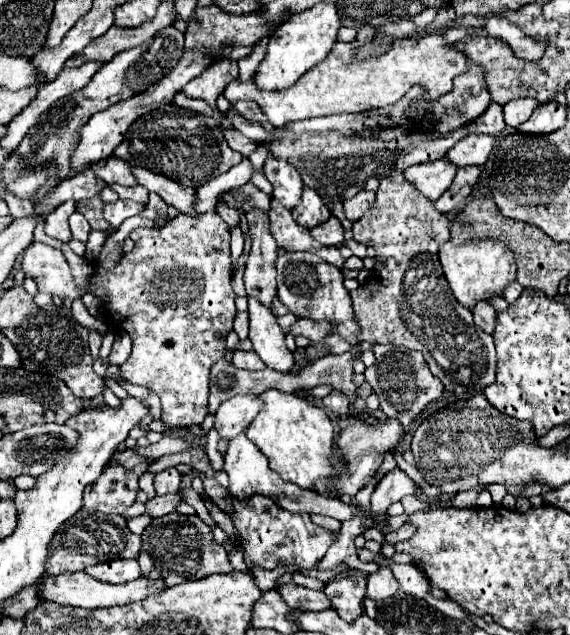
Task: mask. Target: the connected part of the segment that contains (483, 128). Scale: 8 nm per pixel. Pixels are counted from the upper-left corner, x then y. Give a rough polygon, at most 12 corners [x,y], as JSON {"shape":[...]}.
{"shape":[[503,106],[441,138],[305,132],[269,144],[341,218],[341,202],[441,158],[469,132],[501,134]]}

